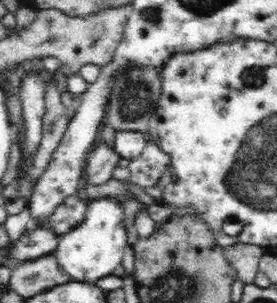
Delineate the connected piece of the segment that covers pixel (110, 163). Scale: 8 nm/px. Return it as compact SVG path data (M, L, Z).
M105 143L99 144L91 150L85 162L85 184L87 186L103 186L112 179L112 171L119 160L115 149L109 148Z

